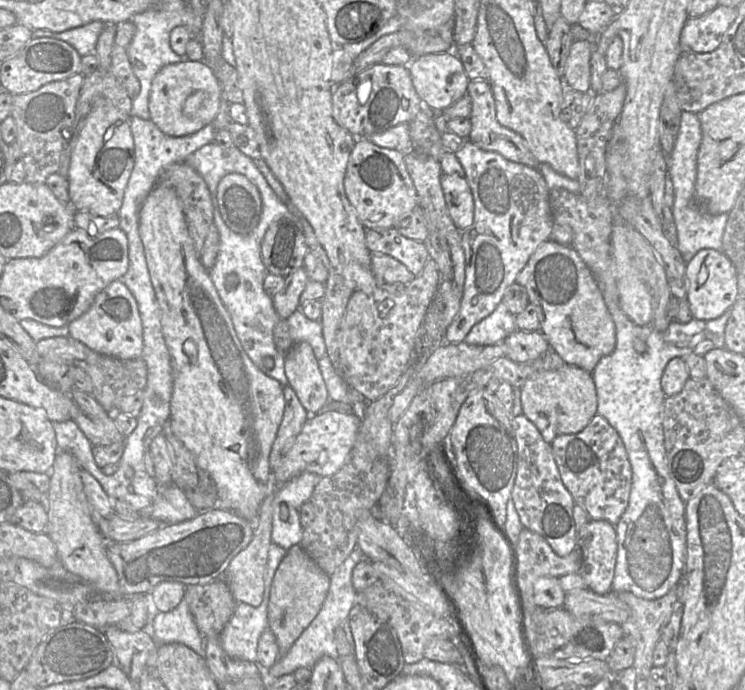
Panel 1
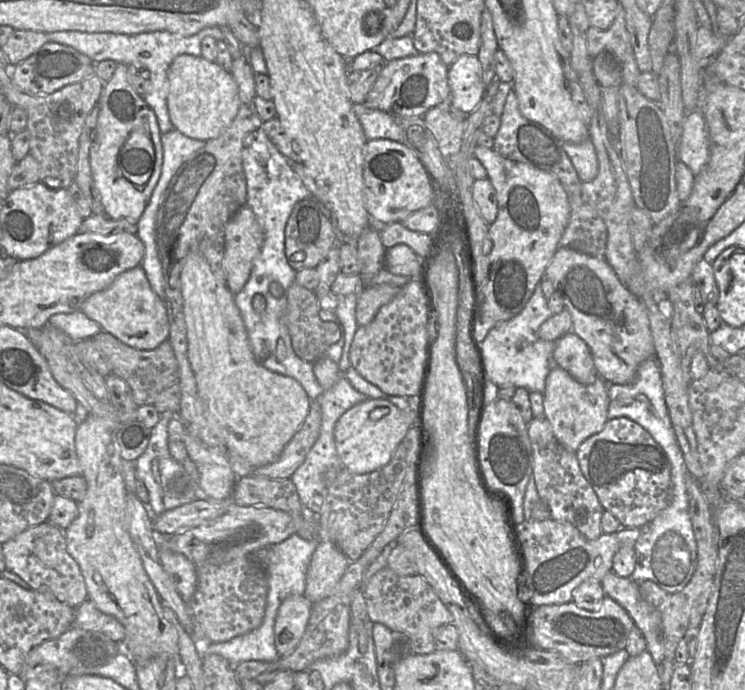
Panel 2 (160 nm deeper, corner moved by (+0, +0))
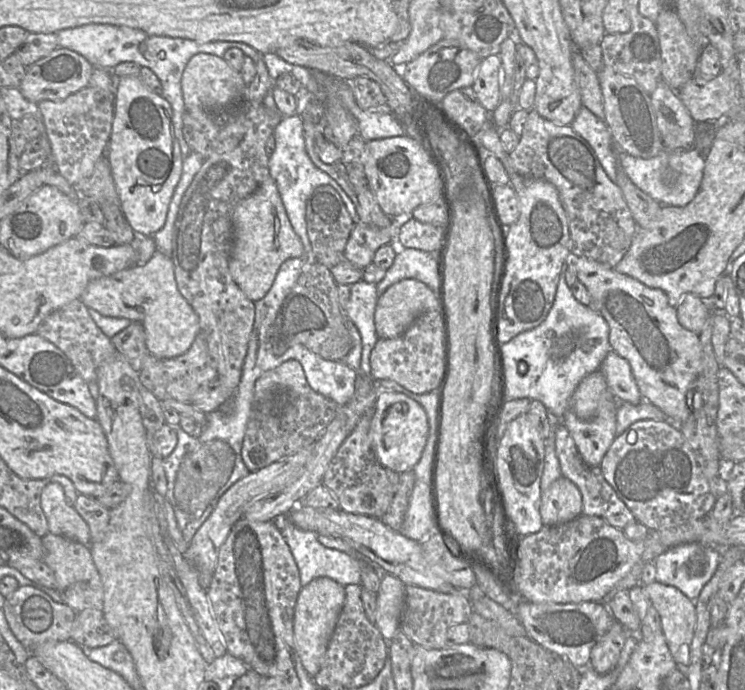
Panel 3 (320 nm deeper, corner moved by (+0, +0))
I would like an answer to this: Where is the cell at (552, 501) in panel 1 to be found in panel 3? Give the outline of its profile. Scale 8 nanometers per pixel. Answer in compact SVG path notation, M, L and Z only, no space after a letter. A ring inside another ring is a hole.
M559 425L553 427L553 430L554 434L558 430L555 438L555 450L560 464L561 475L571 480L579 488L583 502L582 515L601 517L611 526L621 530L628 525L638 523L629 508L605 480L599 468L592 468L584 462L567 428Z

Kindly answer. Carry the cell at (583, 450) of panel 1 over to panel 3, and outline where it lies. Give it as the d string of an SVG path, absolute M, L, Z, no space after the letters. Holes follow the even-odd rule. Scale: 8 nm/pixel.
M671 421L633 423L614 439L598 468L636 521L651 531L706 518L717 500L692 448Z

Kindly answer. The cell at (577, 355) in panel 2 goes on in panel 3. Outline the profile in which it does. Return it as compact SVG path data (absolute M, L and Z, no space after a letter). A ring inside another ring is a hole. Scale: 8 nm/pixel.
M611 351L599 369L605 376L609 390L619 402L637 405L644 400L626 359Z

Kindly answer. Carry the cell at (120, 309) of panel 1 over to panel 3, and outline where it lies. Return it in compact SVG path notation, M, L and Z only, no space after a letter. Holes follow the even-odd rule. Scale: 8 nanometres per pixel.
M160 252L143 265L133 265L91 280L80 299L89 310L101 315L140 323L144 328L146 348L157 358L173 358L185 353L201 330L197 313L177 288L171 258Z

